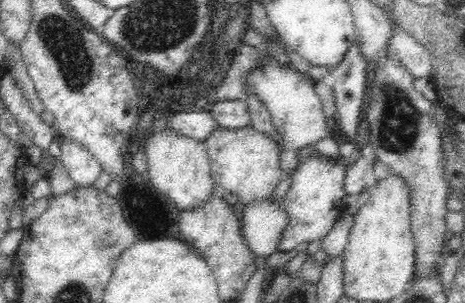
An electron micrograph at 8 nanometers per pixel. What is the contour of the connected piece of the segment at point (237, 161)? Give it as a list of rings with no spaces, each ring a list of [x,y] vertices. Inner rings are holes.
[[[252,125],[242,129],[226,129],[217,126],[217,128],[213,128],[209,132],[209,136],[203,140],[203,143],[205,143],[205,148],[210,158],[210,173],[212,174],[214,184],[222,190],[227,190],[227,192],[237,195],[239,212],[249,203],[269,199],[284,176],[280,167],[281,148],[275,141],[271,141],[271,138],[265,137],[263,133],[256,131]]]

